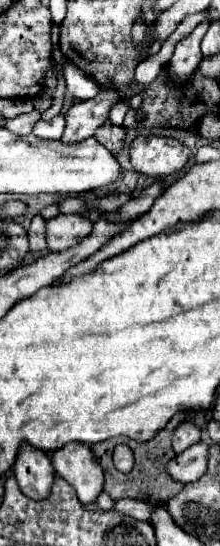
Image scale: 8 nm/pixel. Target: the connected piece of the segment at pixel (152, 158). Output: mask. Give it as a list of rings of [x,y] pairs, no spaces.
[[[137,137],[129,145],[129,159],[133,169],[151,177],[179,171],[187,163],[189,155],[191,151],[183,143],[167,137]]]

